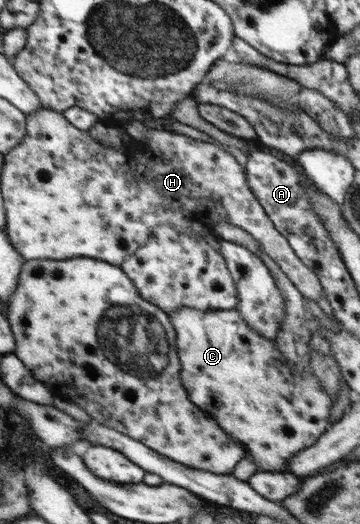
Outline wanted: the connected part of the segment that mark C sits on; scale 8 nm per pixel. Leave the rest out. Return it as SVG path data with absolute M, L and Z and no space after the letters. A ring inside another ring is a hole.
M179 308L167 316L176 330L180 376L193 404L244 446L244 457L249 458L257 470L287 473L288 460L315 444L320 434L331 426L328 417L332 396L321 388L320 381L310 370L294 373L274 341L249 329L237 309L202 312L195 308Z

